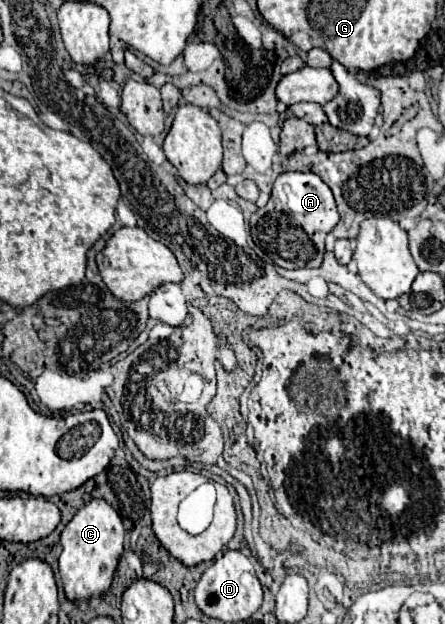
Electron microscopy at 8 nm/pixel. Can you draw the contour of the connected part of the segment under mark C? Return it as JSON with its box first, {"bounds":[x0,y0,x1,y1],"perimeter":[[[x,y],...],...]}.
{"bounds":[59,499,123,601],"perimeter":[[[93,499],[75,513],[61,533],[63,551],[59,557],[59,577],[69,601],[89,599],[91,595],[101,595],[109,589],[117,563],[123,555],[123,537],[123,521],[105,499]]]}

